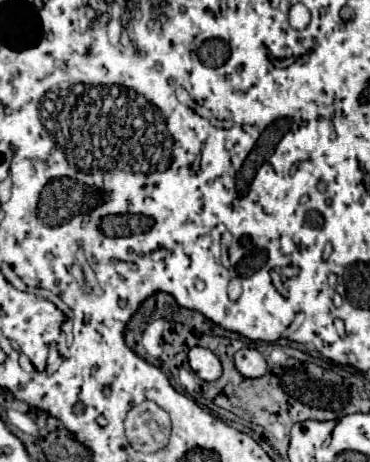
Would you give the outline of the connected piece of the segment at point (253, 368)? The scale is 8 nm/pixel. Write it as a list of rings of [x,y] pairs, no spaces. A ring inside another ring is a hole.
[[[242,348],[242,350],[238,350],[236,356],[234,356],[234,362],[236,362],[238,372],[242,376],[246,376],[246,378],[260,378],[260,376],[266,374],[266,360],[254,348]]]

